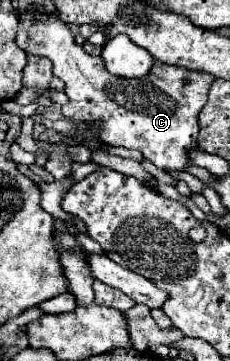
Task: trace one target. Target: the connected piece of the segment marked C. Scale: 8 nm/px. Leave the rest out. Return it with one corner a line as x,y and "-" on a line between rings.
20,17
16,43
28,53
44,55
52,61
54,75
66,83
64,93
70,99
70,103
62,107
64,117
76,123
102,119
102,133
98,135
102,143
136,149
144,159
164,171
184,171
192,165
190,151
198,149
198,113
206,105
206,97
214,81
210,75
154,61
150,73
140,79
114,77
106,71
100,57
88,55
74,43
74,35
68,25
58,17
46,17
40,21

